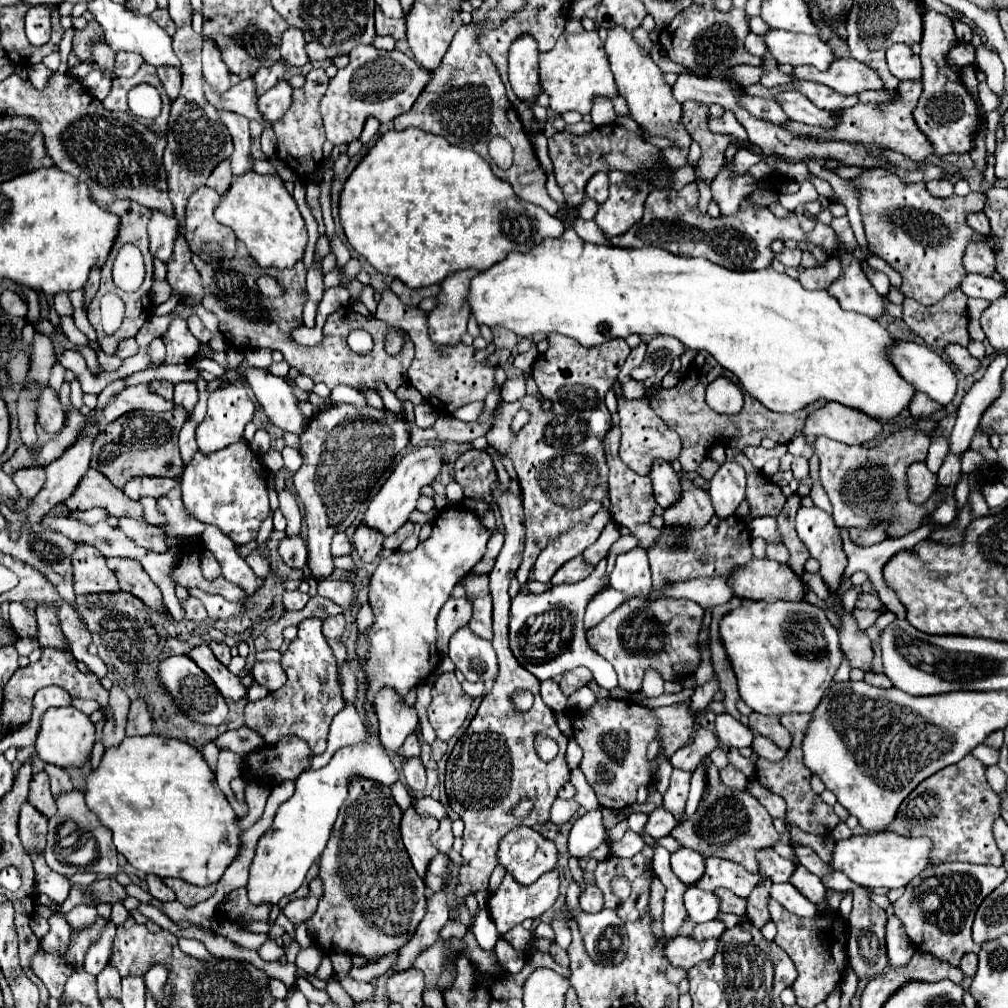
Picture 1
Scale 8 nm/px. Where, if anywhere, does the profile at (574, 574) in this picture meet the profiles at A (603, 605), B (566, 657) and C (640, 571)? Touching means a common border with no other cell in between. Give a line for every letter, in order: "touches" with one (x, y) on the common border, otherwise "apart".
A: apart
B: touches (576, 581)
C: apart

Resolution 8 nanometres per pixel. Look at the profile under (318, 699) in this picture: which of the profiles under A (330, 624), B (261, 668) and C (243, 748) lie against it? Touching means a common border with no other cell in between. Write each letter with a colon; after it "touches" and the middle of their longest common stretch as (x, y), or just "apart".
A: touches (322, 631)
B: touches (285, 675)
C: touches (255, 733)

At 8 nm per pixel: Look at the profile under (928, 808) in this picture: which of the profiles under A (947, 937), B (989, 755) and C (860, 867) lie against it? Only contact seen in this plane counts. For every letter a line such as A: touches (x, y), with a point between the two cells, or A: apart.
A: touches (967, 862)
B: touches (978, 760)
C: touches (916, 836)

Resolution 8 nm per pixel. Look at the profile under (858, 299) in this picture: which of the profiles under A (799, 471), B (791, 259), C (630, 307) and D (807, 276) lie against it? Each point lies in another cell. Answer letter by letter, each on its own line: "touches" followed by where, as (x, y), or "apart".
A: apart
B: apart
C: touches (848, 309)
D: touches (834, 281)

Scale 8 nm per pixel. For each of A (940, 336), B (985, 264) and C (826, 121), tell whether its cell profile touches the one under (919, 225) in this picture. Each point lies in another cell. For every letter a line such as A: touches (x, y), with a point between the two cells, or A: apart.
A: touches (935, 302)
B: touches (964, 252)
C: apart

